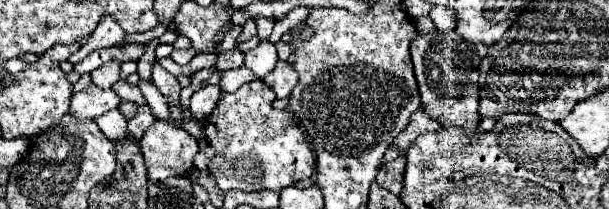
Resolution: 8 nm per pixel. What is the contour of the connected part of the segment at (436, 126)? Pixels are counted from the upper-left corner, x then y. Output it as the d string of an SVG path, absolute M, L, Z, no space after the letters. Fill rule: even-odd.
M417 109L413 115L411 115L411 121L409 125L405 127L405 131L401 131L401 135L397 135L397 139L393 139L391 143L391 149L409 149L409 145L419 137L419 135L425 135L425 133L435 133L441 129L441 123L433 121L427 117L427 113L423 113L423 109Z

